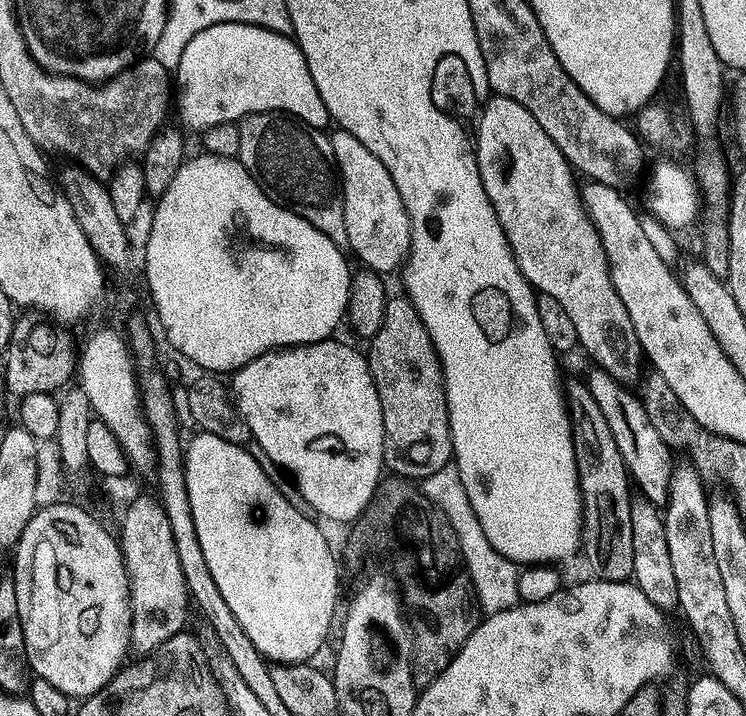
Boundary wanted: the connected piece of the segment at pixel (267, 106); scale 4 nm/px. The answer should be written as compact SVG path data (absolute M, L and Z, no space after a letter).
M249 24L210 26L210 30L202 30L202 34L190 38L182 62L174 70L174 104L180 107L179 123L185 129L193 128L196 134L215 124L239 122L252 112L283 112L309 128L321 130L330 124L326 102L322 102L314 78L310 78L310 66L306 66L306 58L295 39Z

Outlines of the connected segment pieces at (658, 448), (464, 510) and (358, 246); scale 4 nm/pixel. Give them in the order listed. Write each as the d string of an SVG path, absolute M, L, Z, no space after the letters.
M593 367L591 371L592 373L586 376L587 386L599 409L602 410L603 417L609 423L631 483L637 489L640 487L639 495L651 504L657 506L667 504L670 478L674 467L673 449L668 448L666 442L662 442L662 437L658 435L658 430L650 426L646 418L646 410L635 391L629 390L600 368Z
M450 462L442 466L442 470L434 470L434 474L419 481L418 488L423 499L448 519L448 525L452 528L460 547L460 559L464 571L468 574L468 581L472 584L472 594L479 611L481 608L481 613L491 614L513 608L520 600L517 565L502 554L498 554L498 550L490 546L490 538L482 534L478 514L474 514L470 506L470 498L466 498L466 486L462 486L462 478L458 474L455 463Z
M343 130L331 133L336 159L338 183L344 197L344 229L348 239L348 248L361 260L365 269L381 274L392 272L403 265L410 246L410 222L390 178L390 170L354 138L354 134Z

